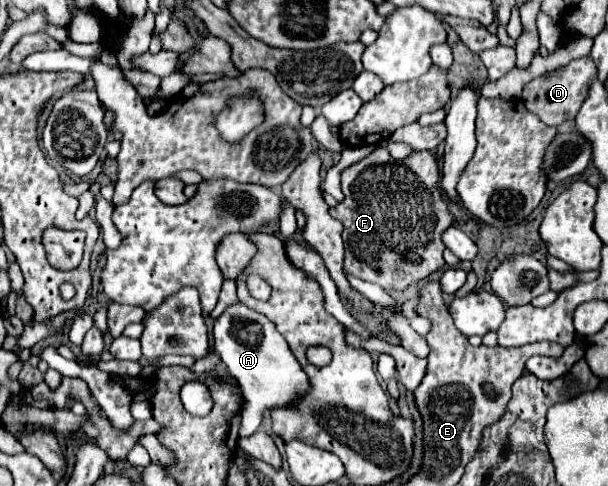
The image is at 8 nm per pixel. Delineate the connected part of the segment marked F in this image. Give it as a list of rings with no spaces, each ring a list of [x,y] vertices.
[[[379,147],[365,159],[343,169],[341,189],[345,199],[329,209],[329,213],[343,223],[343,271],[377,283],[395,295],[439,271],[445,265],[445,243],[441,235],[455,221],[443,201],[439,181],[439,163],[431,151],[415,151],[407,159],[397,161],[385,147]]]

